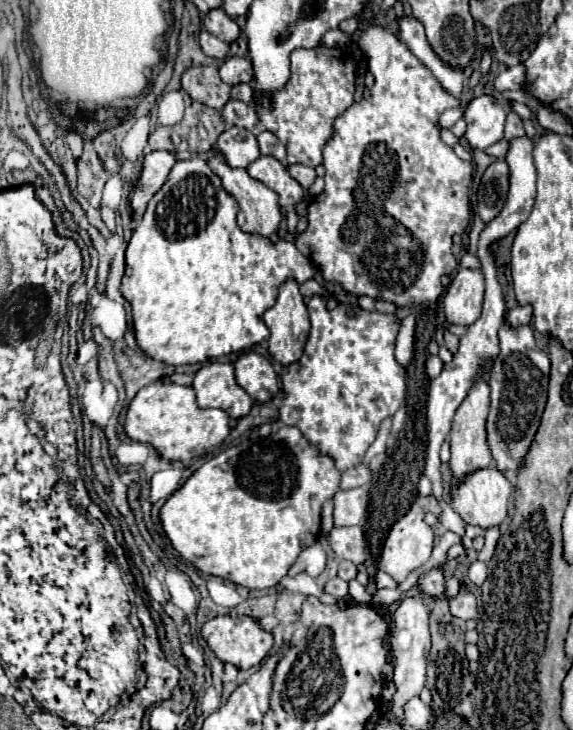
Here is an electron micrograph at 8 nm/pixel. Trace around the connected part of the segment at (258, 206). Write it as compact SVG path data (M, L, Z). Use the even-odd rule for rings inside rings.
M215 149L209 151L213 155L213 159L209 161L209 167L221 177L223 187L227 193L231 193L237 203L239 203L239 213L237 213L237 225L253 235L261 235L261 237L271 237L273 233L277 233L279 223L281 223L281 211L279 211L279 203L277 203L277 193L269 187L265 187L263 183L259 183L257 179L249 177L249 173L245 169L231 169L225 159L221 159L221 155L217 155Z

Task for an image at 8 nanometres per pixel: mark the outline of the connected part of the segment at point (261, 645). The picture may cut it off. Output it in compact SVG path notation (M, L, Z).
M223 615L207 621L201 627L201 635L207 641L209 649L223 661L231 663L237 669L251 669L253 665L259 665L267 653L273 647L273 635L263 631L261 625L255 619L249 619L245 615Z

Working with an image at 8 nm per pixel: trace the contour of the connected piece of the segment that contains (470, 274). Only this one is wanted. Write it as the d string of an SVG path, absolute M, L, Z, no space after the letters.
M459 267L443 295L443 313L447 323L465 327L475 323L481 315L483 291L485 291L483 273Z

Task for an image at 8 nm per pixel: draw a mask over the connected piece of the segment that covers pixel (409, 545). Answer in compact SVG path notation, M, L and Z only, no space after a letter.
M409 511L387 533L379 555L379 569L401 583L431 557L431 549L433 529L423 521L423 513Z

